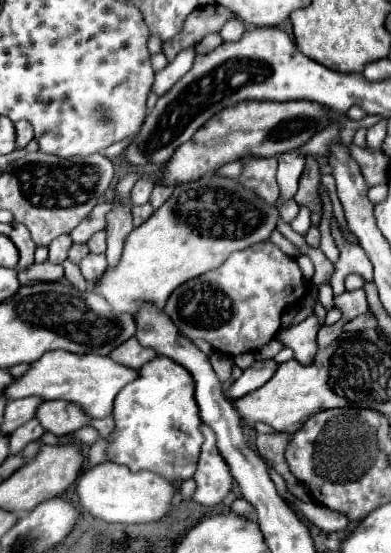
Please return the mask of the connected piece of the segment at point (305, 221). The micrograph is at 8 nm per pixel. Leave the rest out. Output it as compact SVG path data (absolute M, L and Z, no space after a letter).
M299 206L299 214L289 222L289 226L291 226L295 232L305 234L305 232L309 230L309 226L311 226L311 214L309 214L309 210L305 210L303 206Z

